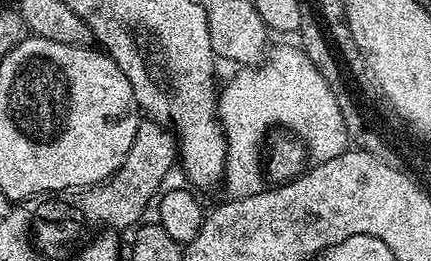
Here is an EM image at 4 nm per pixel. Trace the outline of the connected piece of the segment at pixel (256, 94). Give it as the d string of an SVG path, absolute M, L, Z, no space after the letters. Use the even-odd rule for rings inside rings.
M280 46L274 50L271 51L272 58L271 54L265 57L258 68L241 69L244 71L218 94L220 126L225 135L230 136L222 177L222 186L228 189L229 199L254 196L265 189L260 141L271 126L284 125L288 129L285 131L291 132L302 143L307 157L316 162L334 160L334 156L343 154L350 146L342 108L338 108L338 100L330 84L319 74L316 64L299 49ZM239 170L240 182L236 182Z

